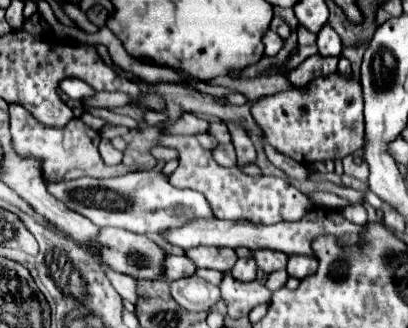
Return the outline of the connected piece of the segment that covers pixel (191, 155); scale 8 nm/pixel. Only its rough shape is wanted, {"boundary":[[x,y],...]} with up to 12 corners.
{"boundary":[[196,136],[170,184],[200,192],[216,218],[298,220],[310,200],[282,178],[222,168]]}

